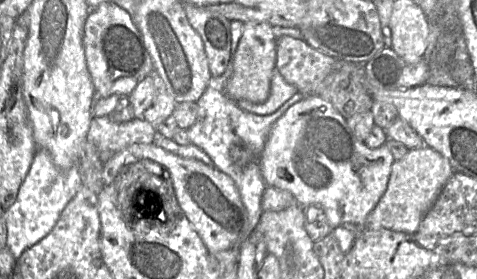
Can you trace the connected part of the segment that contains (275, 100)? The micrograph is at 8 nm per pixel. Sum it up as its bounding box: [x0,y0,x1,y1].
[237,68,297,115]

